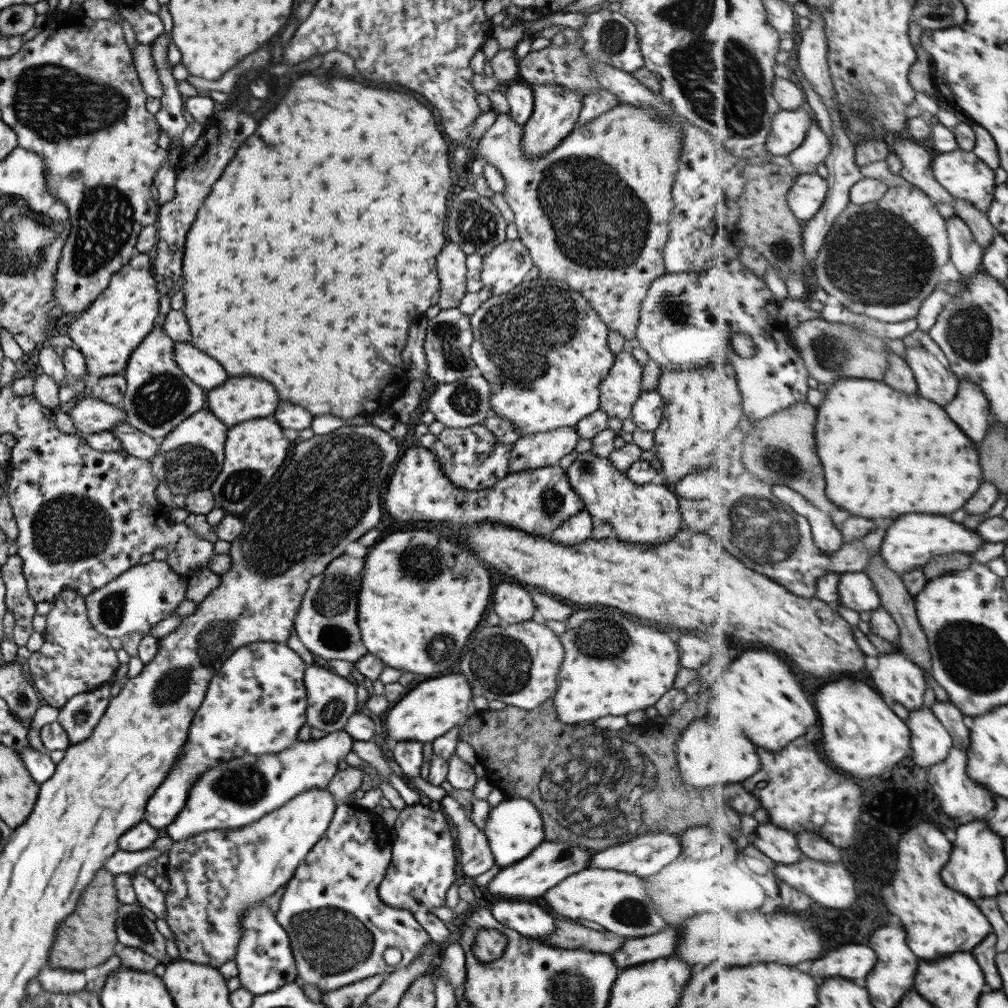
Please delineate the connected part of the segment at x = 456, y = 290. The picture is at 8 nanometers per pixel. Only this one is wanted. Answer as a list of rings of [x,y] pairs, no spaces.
[[[447,241],[438,256],[440,309],[457,309],[467,292],[467,254],[453,242]]]

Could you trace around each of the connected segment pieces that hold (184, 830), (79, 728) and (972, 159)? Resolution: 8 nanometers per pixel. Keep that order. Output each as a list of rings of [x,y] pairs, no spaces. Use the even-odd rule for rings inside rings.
[[[344,729],[326,733],[319,739],[297,741],[286,751],[270,754],[246,754],[224,761],[202,773],[190,787],[185,807],[166,828],[175,842],[216,829],[240,829],[284,806],[288,800],[312,788],[326,790],[338,774],[338,762],[352,752],[353,737]]]
[[[108,681],[98,688],[89,690],[88,692],[76,693],[59,709],[57,721],[66,731],[71,744],[82,743],[95,729],[99,723],[100,717],[109,708],[110,687],[111,682]],[[79,714],[87,714],[85,721],[79,723],[77,716]]]
[[[960,148],[954,152],[936,153],[935,175],[956,198],[966,199],[976,208],[989,212],[999,184],[996,184],[994,169],[985,160],[982,160],[975,151],[970,152]]]

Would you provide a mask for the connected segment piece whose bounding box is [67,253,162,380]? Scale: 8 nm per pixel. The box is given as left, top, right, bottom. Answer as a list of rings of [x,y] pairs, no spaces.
[[[136,253],[112,276],[108,289],[69,325],[67,335],[84,355],[87,371],[93,380],[123,372],[132,351],[152,332],[160,314],[161,296],[148,254]]]

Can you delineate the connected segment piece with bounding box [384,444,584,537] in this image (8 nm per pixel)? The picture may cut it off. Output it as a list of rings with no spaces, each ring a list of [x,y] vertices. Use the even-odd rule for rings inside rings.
[[[421,444],[412,445],[402,454],[388,481],[384,504],[398,520],[450,520],[470,525],[488,521],[546,537],[568,517],[584,510],[583,500],[574,492],[566,471],[560,466],[510,472],[495,486],[471,491],[452,484],[434,450]]]

